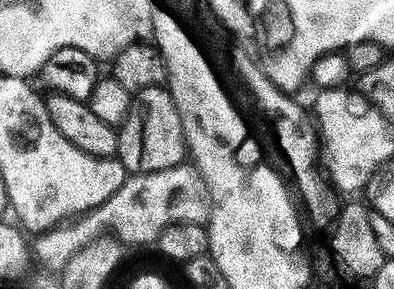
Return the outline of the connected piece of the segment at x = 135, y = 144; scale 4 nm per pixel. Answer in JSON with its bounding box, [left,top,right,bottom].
[126,82,188,177]

